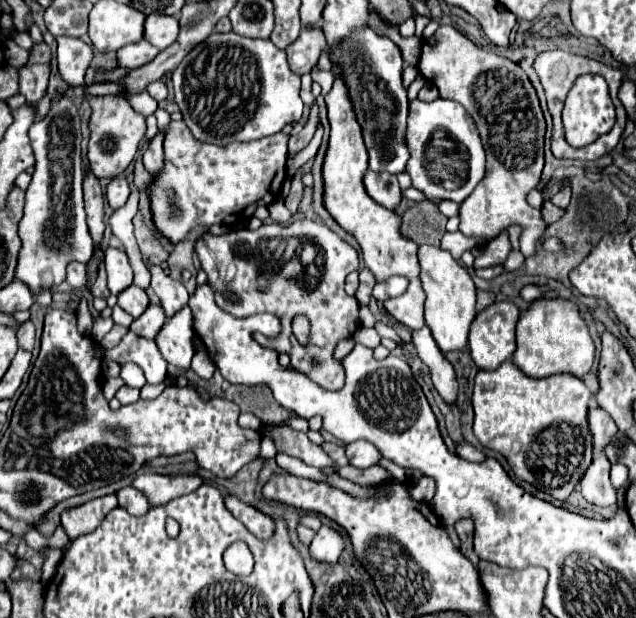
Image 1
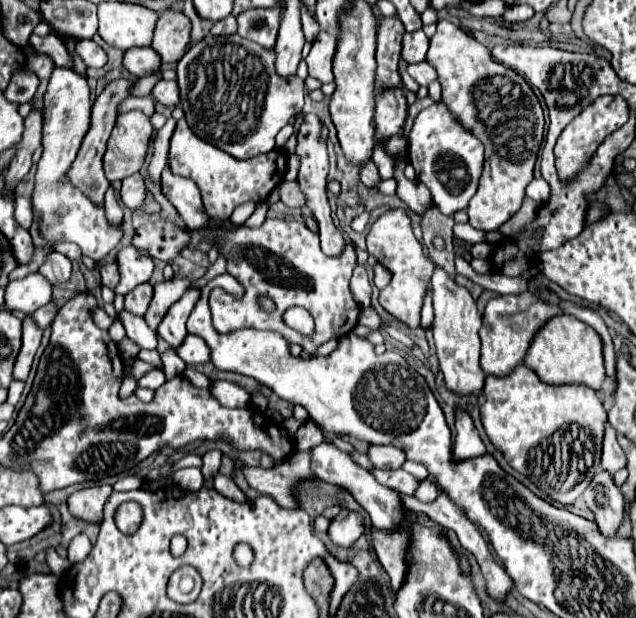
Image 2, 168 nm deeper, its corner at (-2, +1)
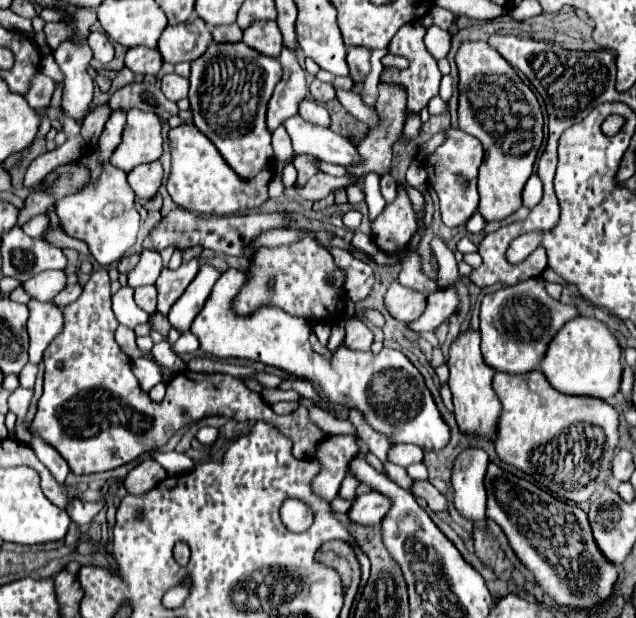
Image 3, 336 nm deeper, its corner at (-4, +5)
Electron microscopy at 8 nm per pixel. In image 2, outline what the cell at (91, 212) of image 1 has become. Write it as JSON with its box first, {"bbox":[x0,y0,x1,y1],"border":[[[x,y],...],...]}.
{"bbox":[68,79,136,205],"border":[[[116,79],[112,83],[108,83],[104,87],[104,91],[98,95],[94,107],[92,107],[92,123],[90,123],[90,129],[82,141],[82,147],[80,147],[80,153],[68,173],[70,181],[86,195],[90,197],[90,201],[94,201],[94,205],[102,205],[104,203],[104,193],[108,191],[110,187],[110,181],[106,179],[104,175],[104,169],[102,169],[102,155],[104,155],[104,149],[106,149],[106,141],[110,137],[110,131],[114,127],[114,121],[118,117],[118,105],[122,103],[122,99],[130,97],[130,91],[132,87],[136,85],[136,81],[132,79]]]}

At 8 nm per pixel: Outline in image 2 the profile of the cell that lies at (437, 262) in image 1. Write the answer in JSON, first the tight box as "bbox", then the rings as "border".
{"bbox":[432,265,484,395],"border":[[[436,265],[434,275],[432,275],[432,299],[434,299],[432,333],[434,333],[440,369],[446,379],[446,387],[462,395],[476,393],[484,385],[484,371],[478,363],[480,359],[478,329],[482,325],[482,317],[478,313],[476,301],[472,299],[470,291],[458,285],[440,265]]]}

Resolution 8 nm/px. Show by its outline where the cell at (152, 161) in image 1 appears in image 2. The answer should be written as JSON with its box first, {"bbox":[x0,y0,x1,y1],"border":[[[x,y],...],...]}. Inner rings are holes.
{"bbox":[162,165,360,355],"border":[[[166,165],[166,167],[164,167],[164,171],[162,171],[162,193],[164,193],[164,197],[166,197],[166,199],[168,199],[168,201],[170,201],[170,203],[172,203],[172,205],[174,205],[174,207],[176,207],[176,211],[178,211],[178,213],[180,213],[180,217],[182,217],[182,221],[184,221],[184,227],[186,227],[186,229],[188,229],[188,231],[190,231],[190,233],[202,233],[202,235],[204,235],[204,237],[206,237],[206,239],[208,239],[208,241],[212,241],[212,245],[216,245],[216,247],[218,247],[218,253],[220,253],[220,255],[224,255],[224,257],[226,257],[226,269],[228,269],[228,273],[230,273],[230,275],[234,275],[234,277],[236,277],[236,279],[238,279],[238,281],[240,281],[240,283],[242,283],[242,287],[244,287],[244,289],[246,289],[246,295],[244,295],[244,297],[242,297],[242,299],[234,299],[234,297],[230,297],[230,295],[222,295],[222,297],[212,297],[212,303],[210,303],[210,309],[212,309],[212,317],[214,317],[214,327],[216,327],[216,329],[218,329],[218,331],[220,331],[220,333],[230,333],[230,331],[236,331],[236,329],[242,329],[242,327],[252,327],[252,329],[266,329],[266,331],[276,331],[276,333],[282,333],[282,337],[286,337],[286,341],[288,341],[288,343],[292,343],[292,345],[294,345],[294,343],[296,343],[296,345],[300,345],[300,347],[302,347],[302,351],[304,351],[304,353],[306,353],[306,355],[316,355],[316,351],[318,351],[318,347],[320,347],[320,345],[322,345],[322,343],[326,343],[326,341],[330,341],[330,339],[338,339],[338,337],[342,337],[342,327],[344,327],[344,335],[346,335],[346,333],[350,333],[350,331],[352,331],[352,329],[354,329],[354,327],[356,327],[356,323],[358,323],[358,313],[360,313],[360,309],[358,309],[358,303],[356,303],[356,301],[354,301],[354,297],[352,297],[352,293],[350,293],[350,289],[348,289],[348,281],[350,281],[350,277],[352,277],[352,271],[354,271],[354,267],[356,267],[356,245],[354,245],[354,243],[346,243],[346,249],[344,249],[344,251],[342,251],[342,253],[340,253],[340,255],[336,255],[336,257],[328,257],[328,255],[324,255],[324,253],[322,253],[322,249],[320,249],[320,237],[318,237],[318,233],[316,233],[316,231],[310,231],[310,229],[308,229],[308,227],[306,227],[306,225],[304,225],[304,223],[300,223],[300,221],[294,221],[294,219],[266,219],[266,221],[264,221],[264,223],[262,223],[262,227],[258,227],[258,229],[252,229],[252,227],[246,227],[246,225],[240,225],[240,227],[230,227],[230,231],[226,231],[226,229],[224,229],[224,227],[222,227],[222,225],[220,225],[220,223],[210,223],[210,217],[206,217],[206,211],[204,211],[204,207],[202,207],[202,201],[200,201],[200,191],[198,191],[198,187],[196,187],[196,183],[194,183],[194,181],[190,181],[190,179],[186,179],[186,177],[178,177],[178,175],[174,175],[174,173],[172,173],[172,171],[170,171],[170,165]],[[262,297],[268,297],[268,299],[272,299],[272,301],[274,301],[274,305],[276,305],[276,307],[274,307],[274,311],[270,311],[270,313],[268,313],[268,311],[264,311],[264,309],[262,309],[262,307],[260,307],[260,299],[262,299]],[[294,305],[300,305],[300,307],[304,307],[304,309],[308,309],[308,311],[310,311],[310,315],[312,315],[312,317],[314,317],[314,323],[316,323],[316,331],[314,331],[314,337],[312,337],[312,339],[306,339],[306,337],[302,337],[302,335],[300,335],[300,333],[296,333],[296,331],[294,331],[294,329],[290,329],[290,327],[288,327],[288,325],[286,325],[286,323],[284,323],[284,319],[282,319],[282,315],[284,315],[284,311],[286,311],[286,309],[288,309],[288,307],[294,307]]]}

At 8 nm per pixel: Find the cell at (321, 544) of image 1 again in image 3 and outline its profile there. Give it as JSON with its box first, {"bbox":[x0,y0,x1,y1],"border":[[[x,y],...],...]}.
{"bbox":[350,491,392,525],"border":[[[370,491],[354,499],[354,505],[350,509],[350,519],[360,525],[374,525],[384,519],[390,507],[392,507],[392,501],[388,501],[388,497],[384,497],[382,493]]]}

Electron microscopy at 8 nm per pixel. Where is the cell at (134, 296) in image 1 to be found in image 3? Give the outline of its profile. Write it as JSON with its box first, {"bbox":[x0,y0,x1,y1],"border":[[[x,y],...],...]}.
{"bbox":[134,285,156,313],"border":[[[144,285],[138,287],[134,293],[134,299],[138,303],[138,307],[142,307],[146,313],[156,313],[156,287],[154,285]]]}

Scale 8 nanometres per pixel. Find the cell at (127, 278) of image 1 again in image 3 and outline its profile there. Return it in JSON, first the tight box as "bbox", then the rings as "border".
{"bbox":[128,249,162,287],"border":[[[144,249],[140,263],[128,273],[128,285],[130,287],[142,287],[142,285],[154,285],[158,275],[162,271],[162,257],[158,251]]]}

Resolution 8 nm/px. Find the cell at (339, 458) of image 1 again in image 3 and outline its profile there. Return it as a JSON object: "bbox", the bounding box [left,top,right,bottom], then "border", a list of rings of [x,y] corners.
{"bbox":[384,463,414,491],"border":[[[384,463],[384,467],[386,467],[386,471],[388,471],[388,475],[390,475],[390,479],[392,479],[394,483],[398,483],[398,485],[400,485],[402,489],[406,489],[406,491],[412,491],[414,479],[408,477],[408,473],[404,471],[404,467],[398,467],[398,465],[394,465],[394,463]]]}

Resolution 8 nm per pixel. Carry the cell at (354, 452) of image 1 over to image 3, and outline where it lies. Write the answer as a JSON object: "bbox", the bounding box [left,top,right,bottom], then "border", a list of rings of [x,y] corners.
{"bbox":[388,443,424,467],"border":[[[398,443],[394,447],[390,447],[390,453],[388,453],[388,459],[396,465],[402,465],[402,467],[408,467],[412,463],[418,463],[424,459],[424,451],[418,447],[418,445],[404,445],[404,443]]]}

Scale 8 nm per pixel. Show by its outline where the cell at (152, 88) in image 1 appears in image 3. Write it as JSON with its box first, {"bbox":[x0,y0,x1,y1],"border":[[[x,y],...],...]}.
{"bbox":[162,73,190,101],"border":[[[168,73],[162,77],[162,93],[170,101],[180,101],[180,99],[188,97],[188,87],[190,87],[190,81],[176,73]]]}

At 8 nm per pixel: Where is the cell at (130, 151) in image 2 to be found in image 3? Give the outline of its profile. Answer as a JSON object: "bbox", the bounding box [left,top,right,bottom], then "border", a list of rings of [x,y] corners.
{"bbox":[110,109,162,171],"border":[[[130,109],[122,133],[122,143],[110,157],[112,165],[124,171],[132,171],[140,163],[156,161],[162,155],[160,129],[162,127],[156,113]]]}

